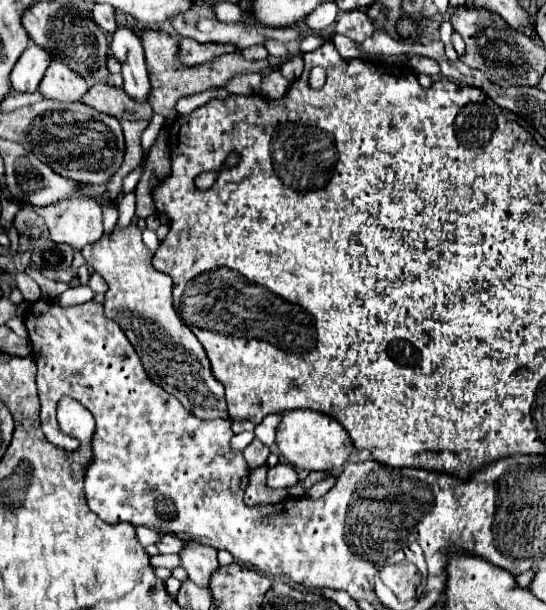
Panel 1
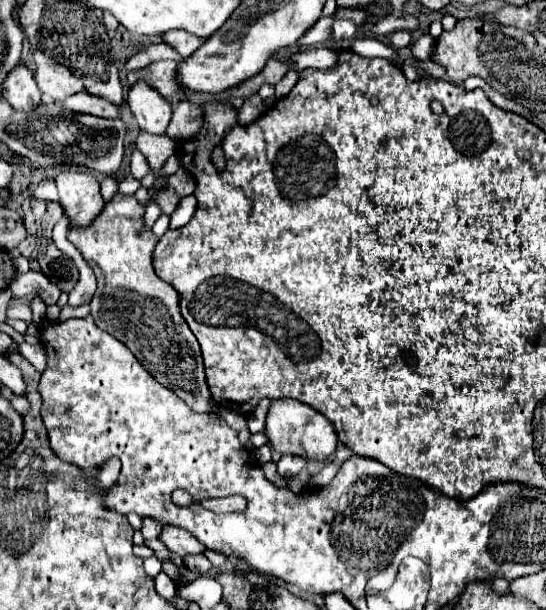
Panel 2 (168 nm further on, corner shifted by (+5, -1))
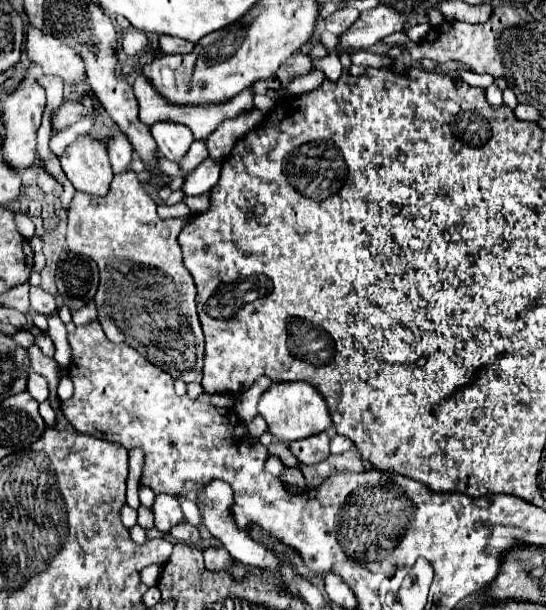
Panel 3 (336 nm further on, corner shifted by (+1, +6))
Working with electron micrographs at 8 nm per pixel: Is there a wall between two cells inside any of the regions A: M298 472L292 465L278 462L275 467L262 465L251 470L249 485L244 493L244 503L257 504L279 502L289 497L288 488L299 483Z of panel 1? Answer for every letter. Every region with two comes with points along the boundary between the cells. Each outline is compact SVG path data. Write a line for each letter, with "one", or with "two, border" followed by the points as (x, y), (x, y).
A: two, border (269, 468), (266, 483), (272, 488), (281, 487), (287, 490)

